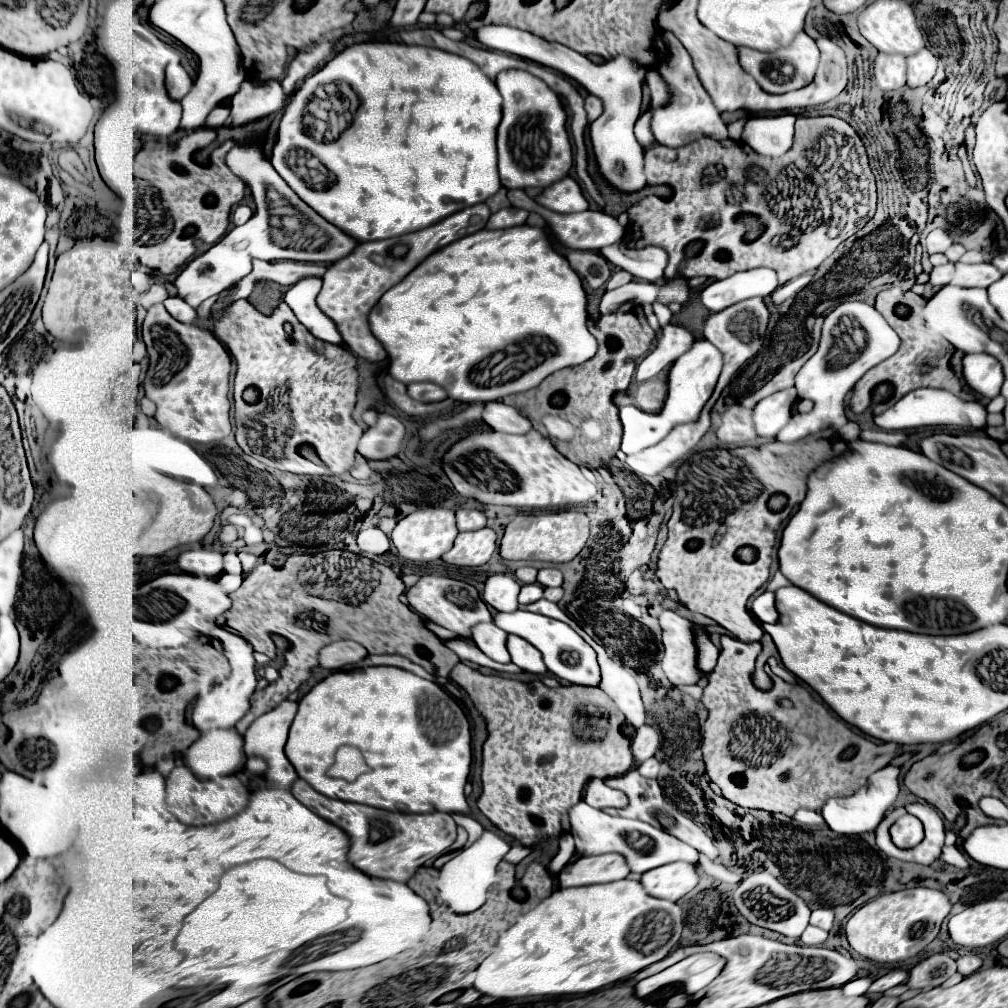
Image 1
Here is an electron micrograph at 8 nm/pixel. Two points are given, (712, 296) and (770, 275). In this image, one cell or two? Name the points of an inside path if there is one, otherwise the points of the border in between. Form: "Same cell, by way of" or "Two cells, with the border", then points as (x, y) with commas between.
Same cell, by way of (710, 293)

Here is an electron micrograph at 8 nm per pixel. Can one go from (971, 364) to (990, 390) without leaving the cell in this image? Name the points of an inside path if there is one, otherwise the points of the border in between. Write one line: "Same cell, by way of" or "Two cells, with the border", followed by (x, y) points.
Same cell, by way of (981, 385)

